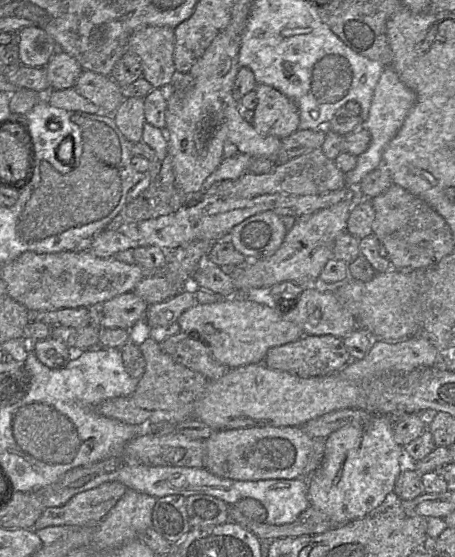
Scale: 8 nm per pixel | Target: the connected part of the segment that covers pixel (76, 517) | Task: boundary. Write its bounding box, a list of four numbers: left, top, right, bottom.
[33,481,126,529]

